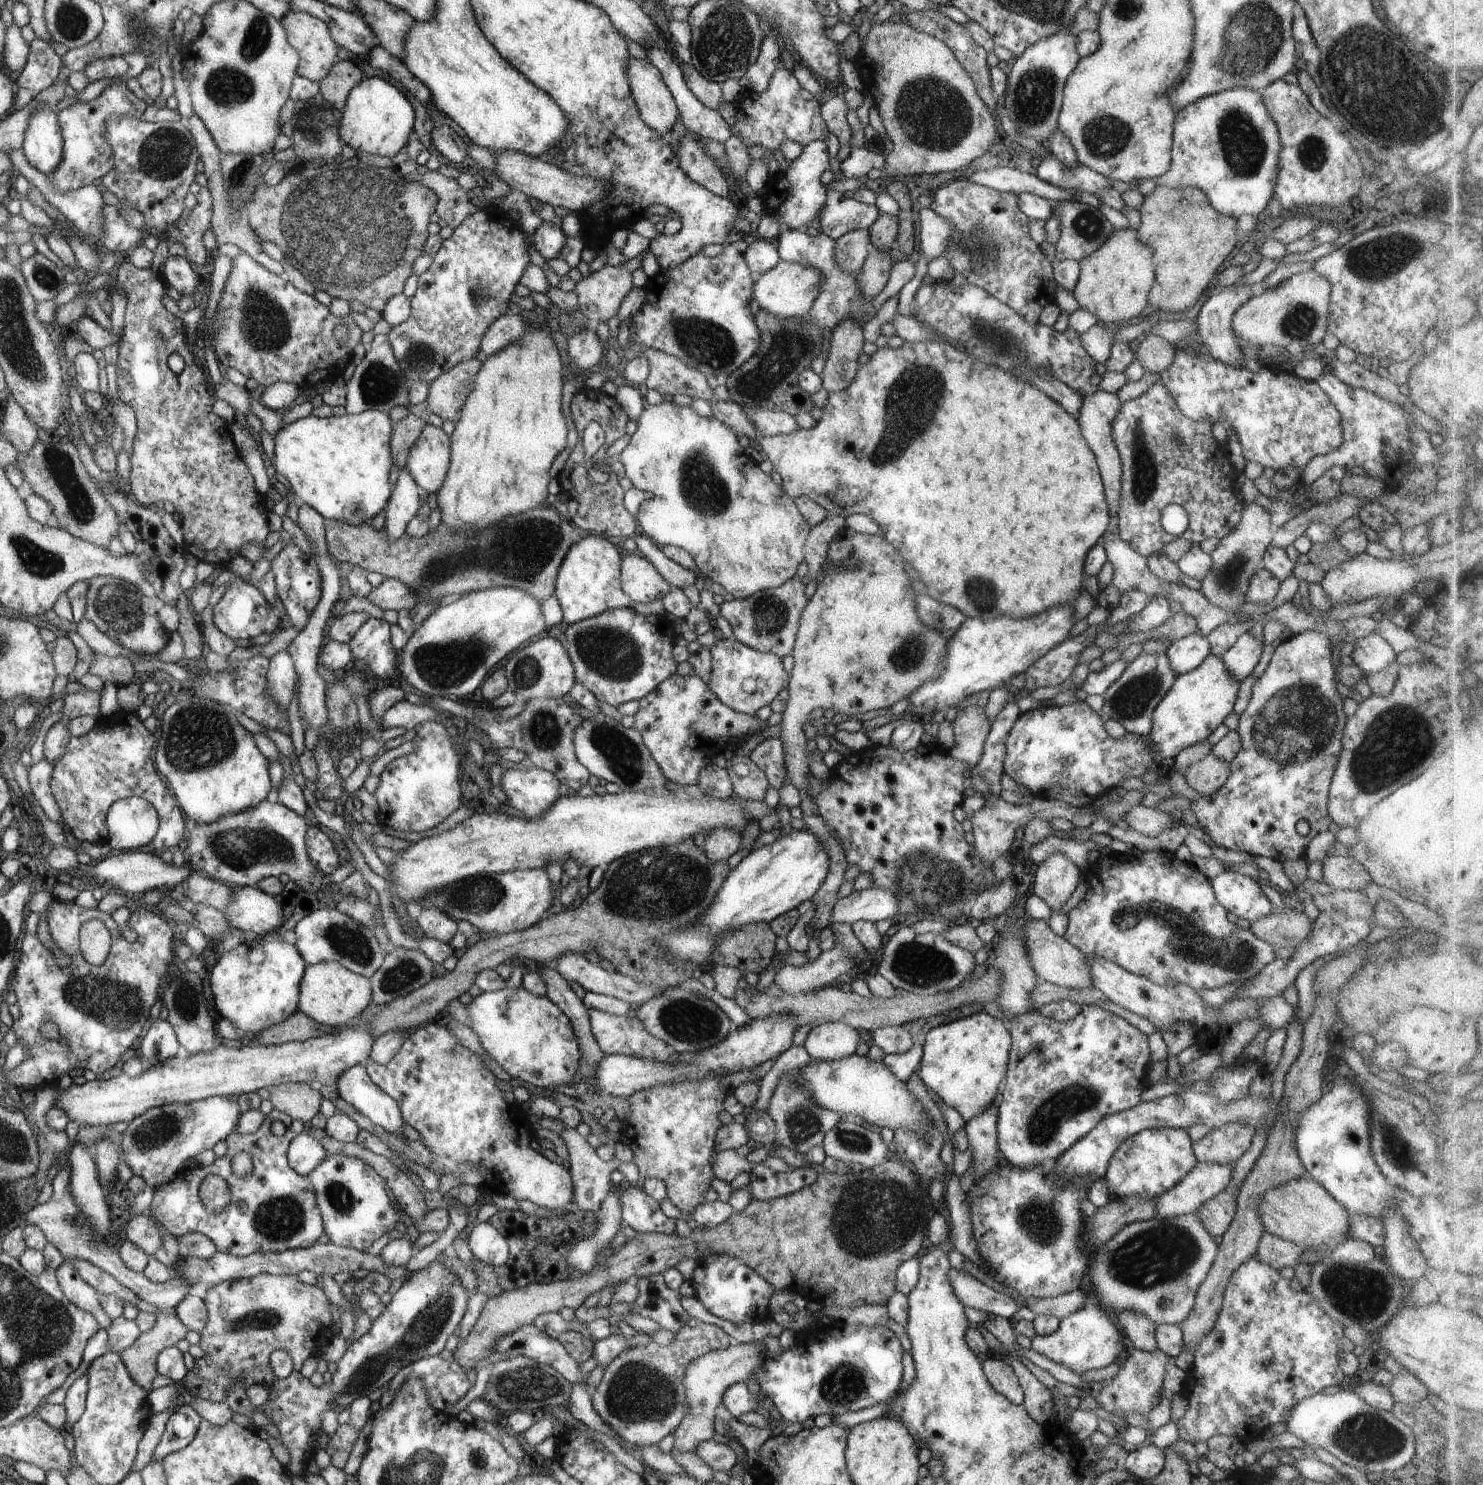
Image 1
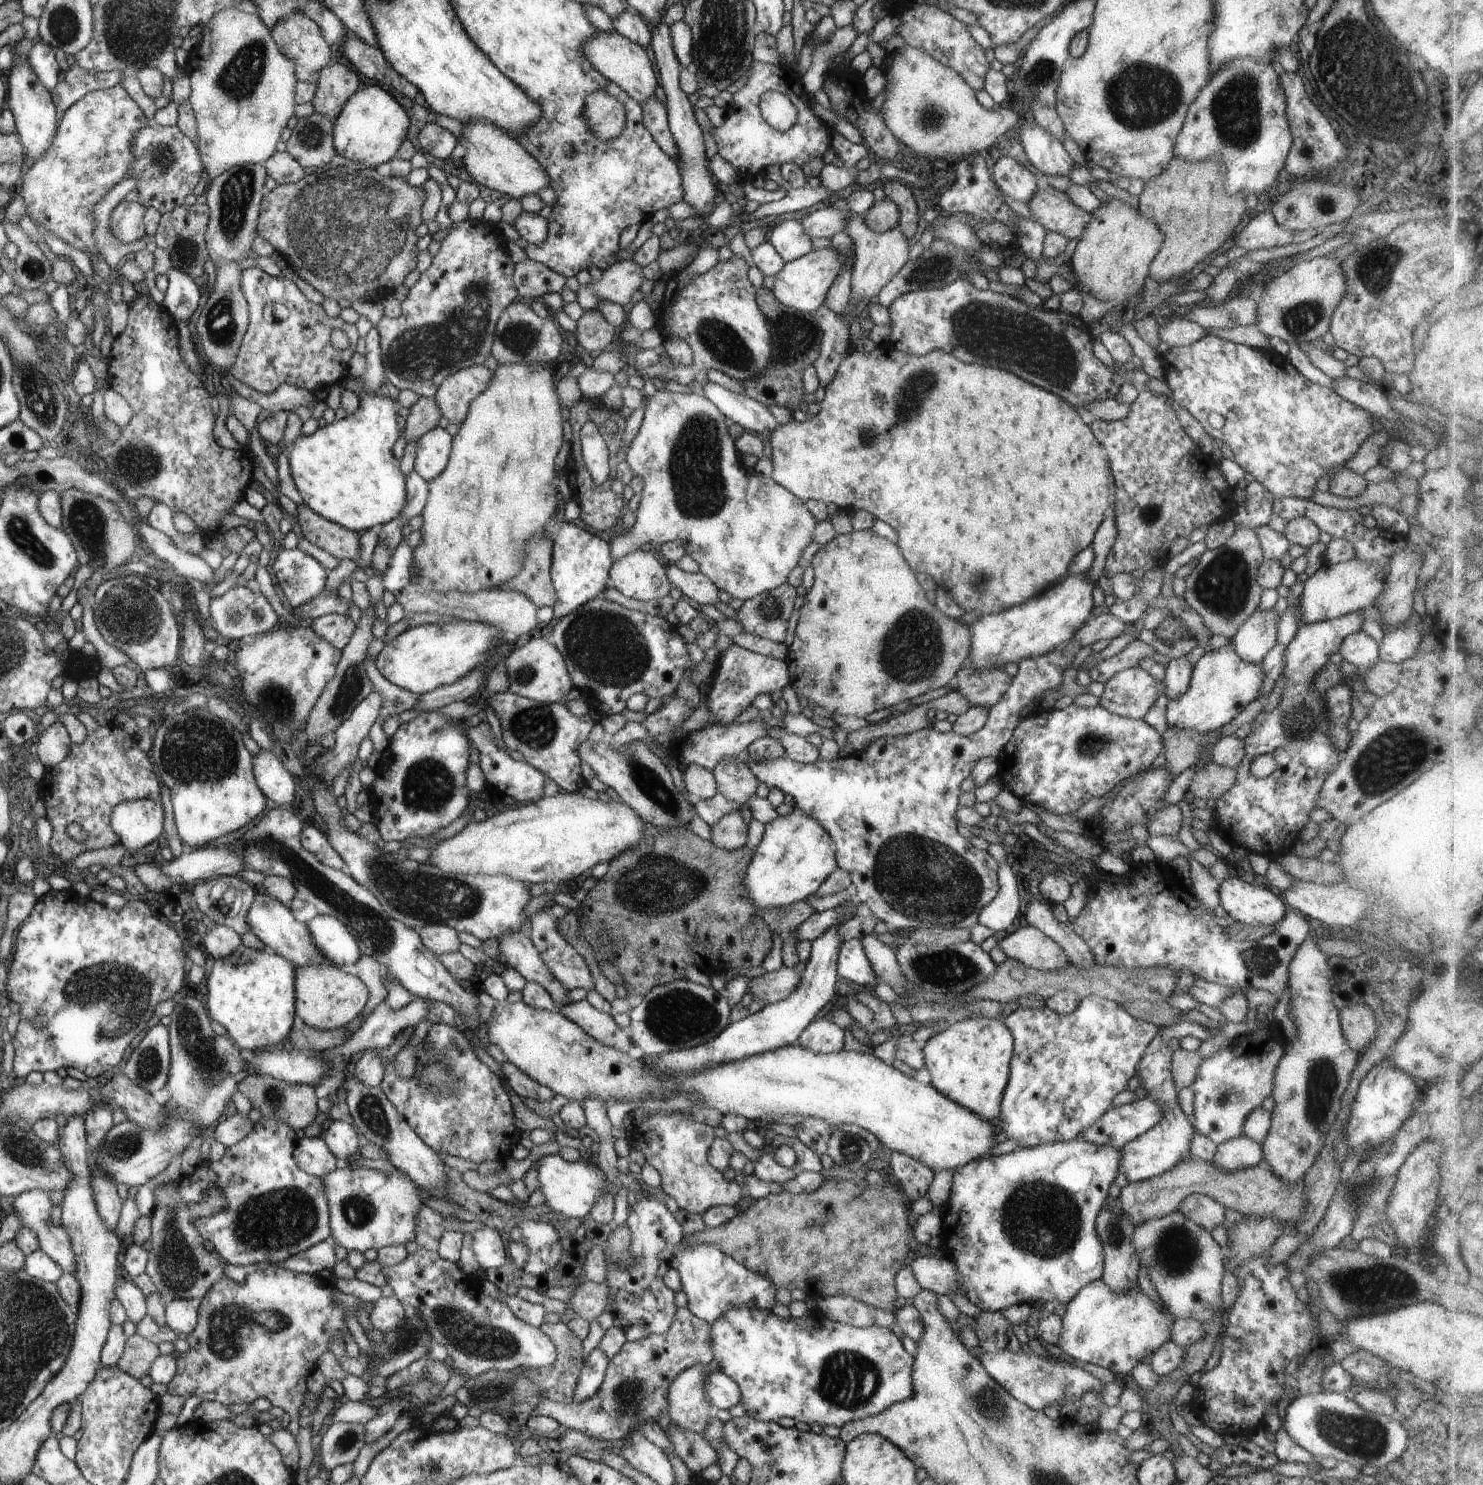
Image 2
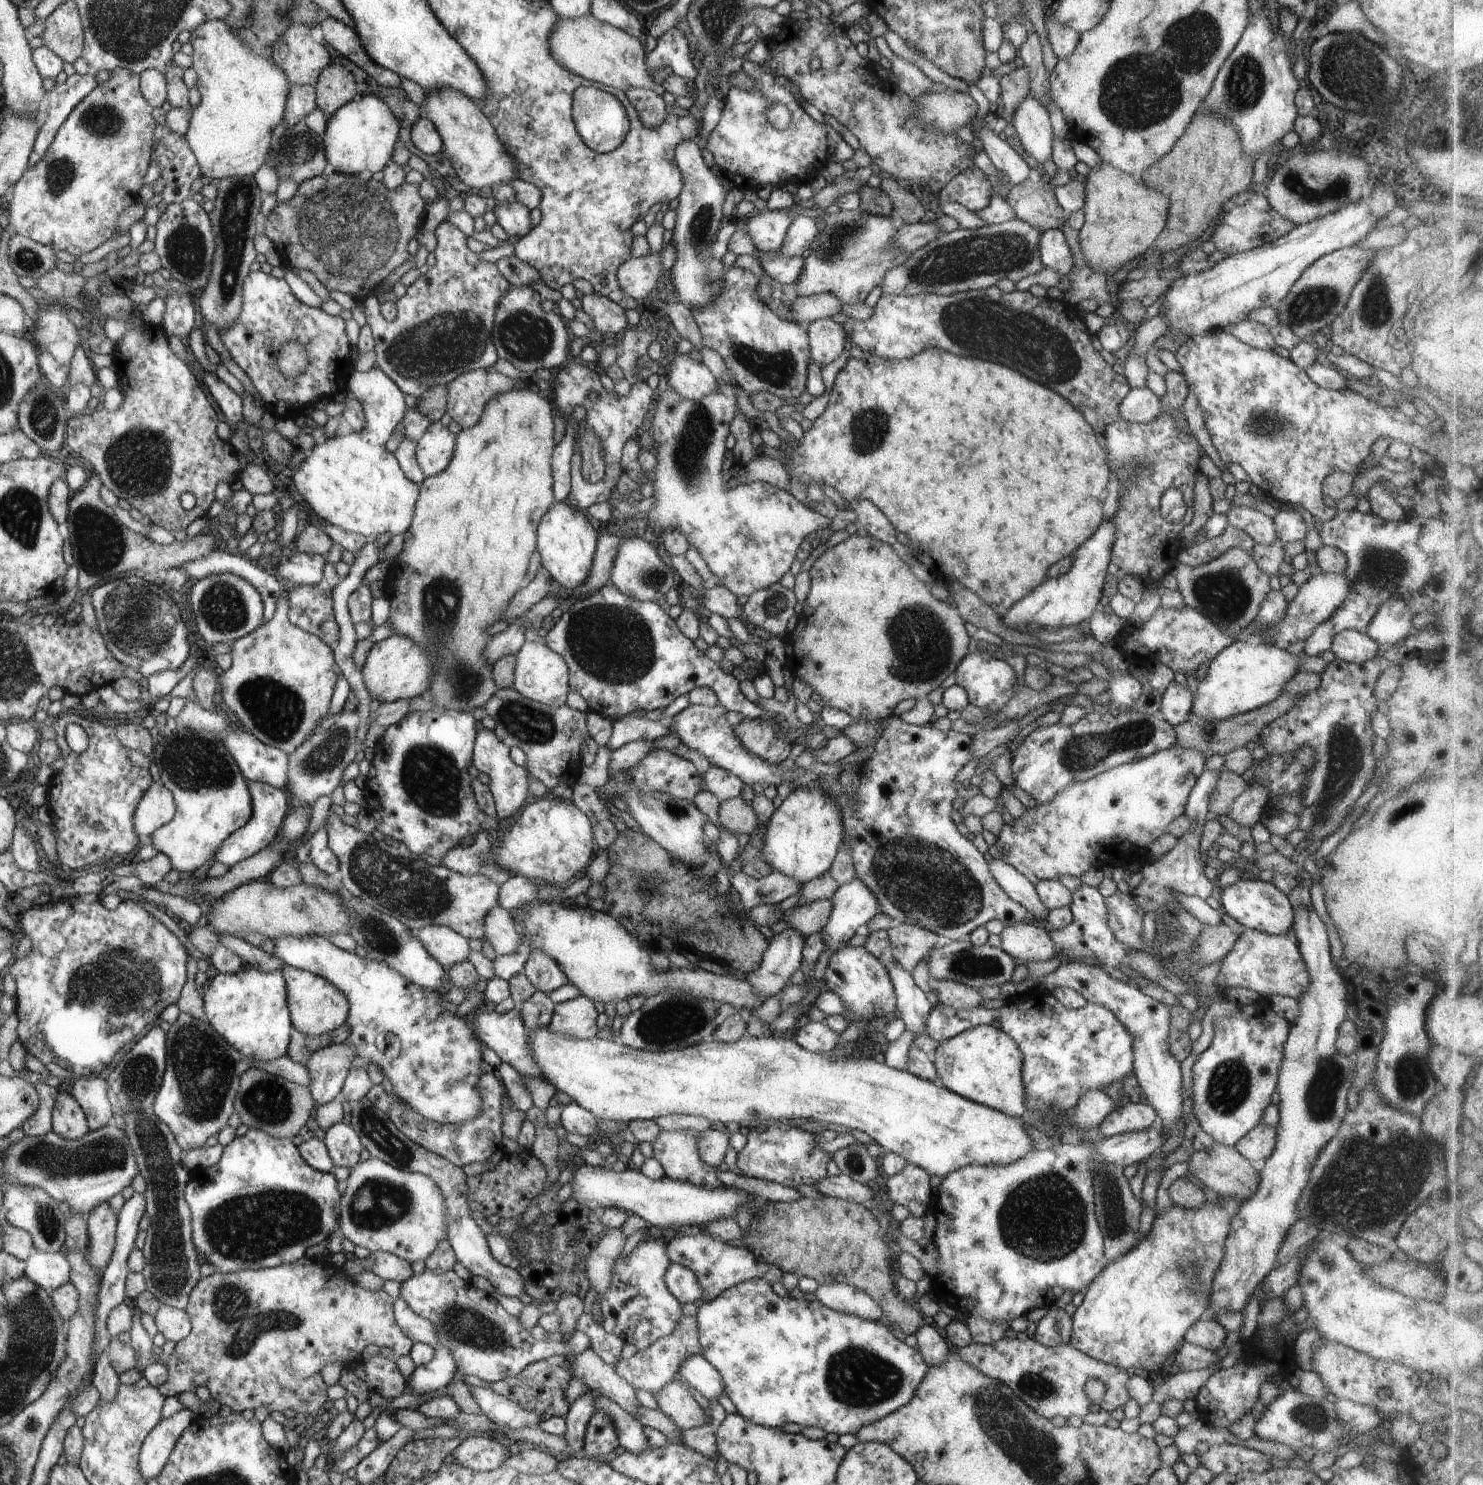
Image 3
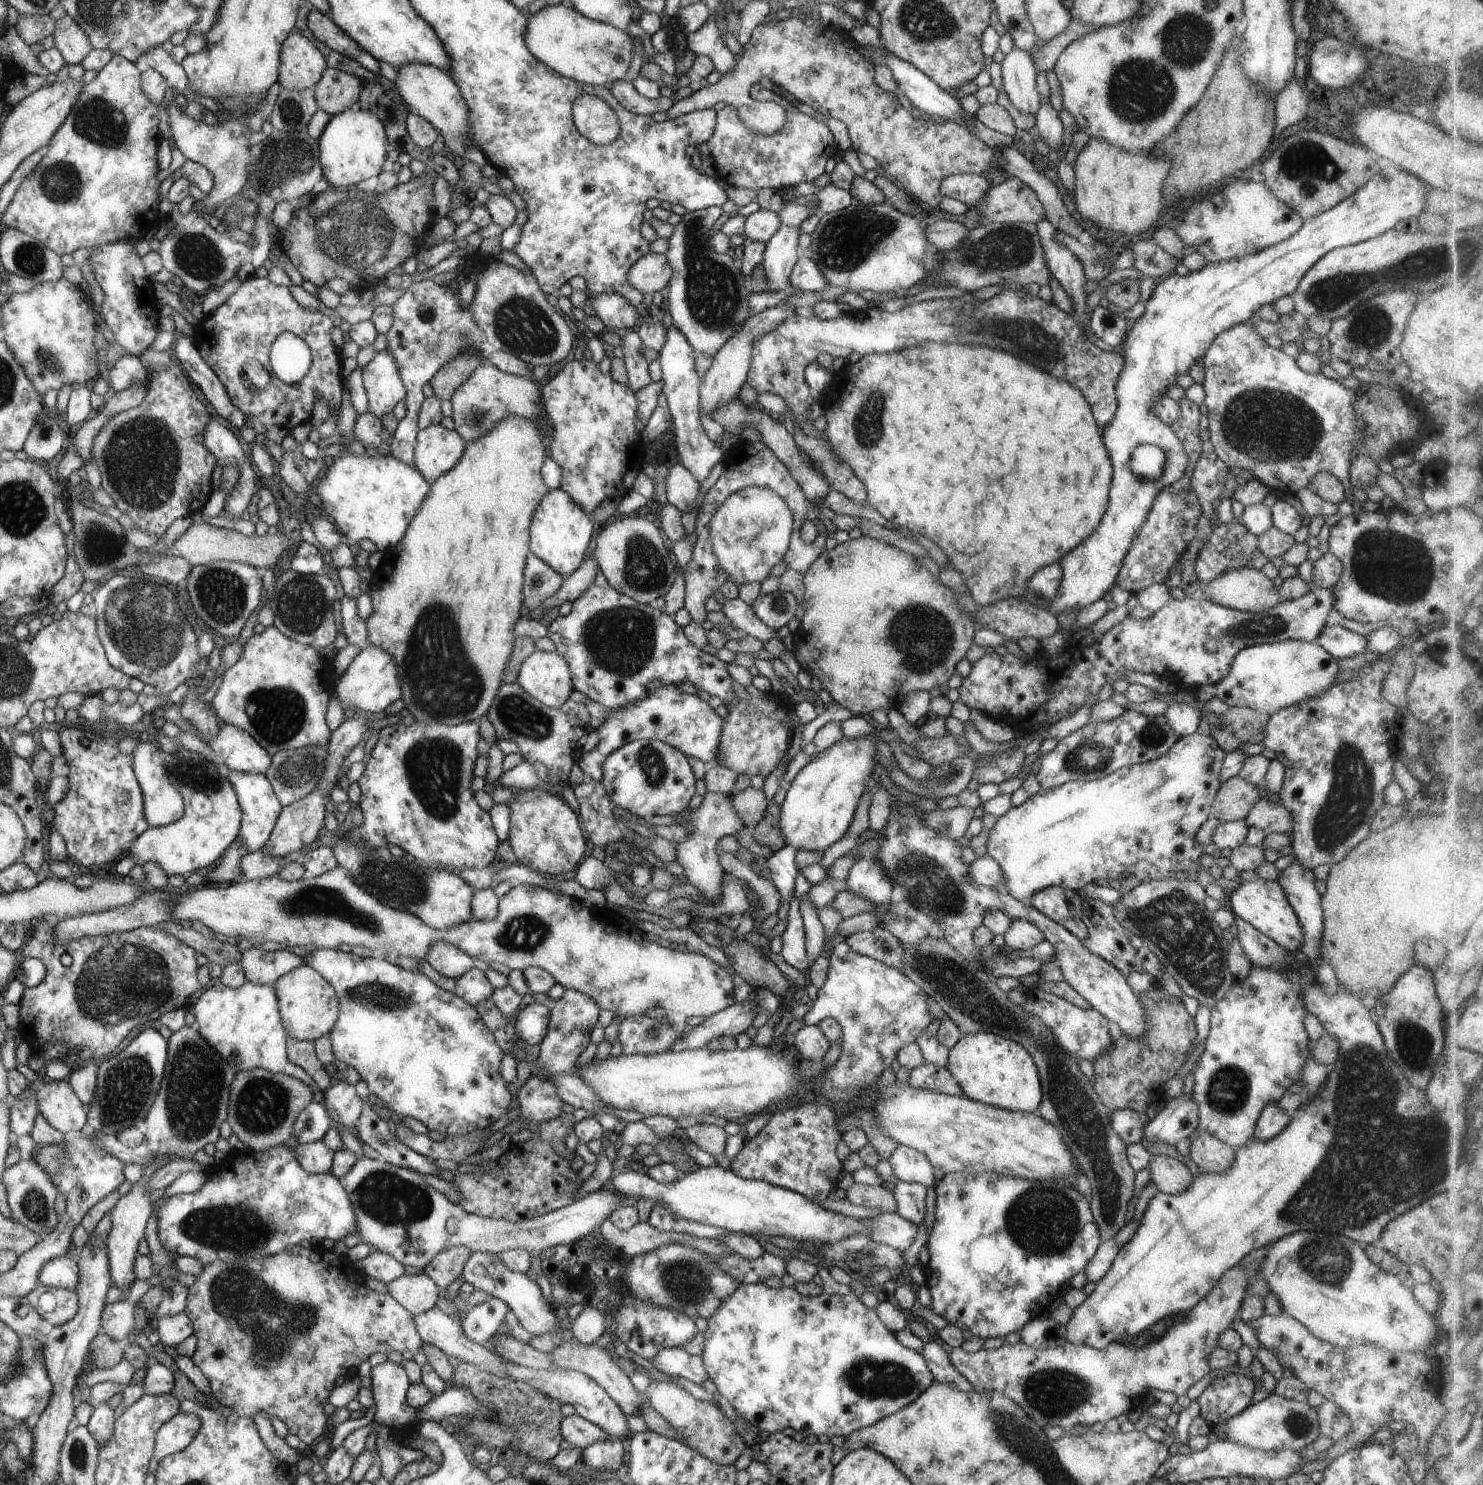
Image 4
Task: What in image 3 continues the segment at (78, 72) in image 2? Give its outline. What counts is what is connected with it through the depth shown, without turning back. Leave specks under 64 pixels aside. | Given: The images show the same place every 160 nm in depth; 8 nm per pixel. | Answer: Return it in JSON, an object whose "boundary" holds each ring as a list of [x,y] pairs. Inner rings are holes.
{"boundary":[[[73,74],[68,76],[64,84],[55,84],[48,91],[43,110],[43,119],[30,154],[30,166],[34,168],[44,157],[46,150],[50,148],[54,141],[58,128],[62,126],[64,120],[72,113],[72,110],[88,95],[98,83],[94,74],[88,75]]]}

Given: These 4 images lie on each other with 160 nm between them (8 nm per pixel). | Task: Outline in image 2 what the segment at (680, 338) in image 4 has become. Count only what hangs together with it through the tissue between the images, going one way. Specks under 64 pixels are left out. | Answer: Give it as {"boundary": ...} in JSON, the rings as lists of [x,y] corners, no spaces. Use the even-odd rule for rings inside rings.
{"boundary":[[[708,381],[705,384],[704,397],[720,410],[724,417],[742,426],[746,431],[759,434],[765,439],[780,426],[764,404],[746,395],[736,394],[724,386]]]}

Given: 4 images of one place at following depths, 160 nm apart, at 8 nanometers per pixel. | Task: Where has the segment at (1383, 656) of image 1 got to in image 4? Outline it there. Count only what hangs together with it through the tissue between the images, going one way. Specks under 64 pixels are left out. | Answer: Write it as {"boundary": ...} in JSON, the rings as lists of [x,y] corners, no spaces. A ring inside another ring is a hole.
{"boundary":[[[1340,624],[1326,626],[1316,642],[1333,658],[1351,658],[1360,654],[1368,654],[1368,640]]]}

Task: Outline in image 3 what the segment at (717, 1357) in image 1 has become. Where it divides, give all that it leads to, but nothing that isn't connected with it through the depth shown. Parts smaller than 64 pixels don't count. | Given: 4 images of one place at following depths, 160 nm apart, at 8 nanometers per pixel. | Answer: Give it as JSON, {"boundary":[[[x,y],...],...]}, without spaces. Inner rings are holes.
{"boundary":[[[684,1380],[668,1382],[653,1396],[658,1403],[658,1409],[682,1431],[710,1422],[708,1414],[694,1400],[690,1386]]]}

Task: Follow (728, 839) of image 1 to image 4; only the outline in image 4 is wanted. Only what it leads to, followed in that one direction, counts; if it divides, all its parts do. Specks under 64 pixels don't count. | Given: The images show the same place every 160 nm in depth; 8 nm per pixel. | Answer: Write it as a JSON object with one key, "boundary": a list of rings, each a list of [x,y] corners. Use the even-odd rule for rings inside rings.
{"boundary":[[[752,787],[733,793],[730,802],[736,810],[734,814],[738,814],[738,818],[742,818],[742,822],[744,822],[744,826],[750,829],[758,825],[758,822],[764,818],[770,804],[762,789]]]}

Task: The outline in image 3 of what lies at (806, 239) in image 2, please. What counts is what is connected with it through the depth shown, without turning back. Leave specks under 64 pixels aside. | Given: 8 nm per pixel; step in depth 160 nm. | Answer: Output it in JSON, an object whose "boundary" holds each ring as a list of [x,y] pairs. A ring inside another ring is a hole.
{"boundary":[[[765,210],[748,220],[735,219],[736,230],[746,230],[760,251],[778,252],[784,248],[786,232],[790,230],[794,218],[788,210]]]}

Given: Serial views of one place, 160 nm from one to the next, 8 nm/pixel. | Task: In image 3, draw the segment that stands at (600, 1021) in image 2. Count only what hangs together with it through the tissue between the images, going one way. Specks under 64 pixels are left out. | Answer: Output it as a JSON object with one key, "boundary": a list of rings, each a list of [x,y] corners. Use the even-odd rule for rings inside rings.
{"boundary":[[[576,996],[562,1004],[556,1004],[550,1028],[556,1034],[570,1036],[570,1038],[592,1039],[599,1032],[598,1012],[593,1000],[586,996]]]}

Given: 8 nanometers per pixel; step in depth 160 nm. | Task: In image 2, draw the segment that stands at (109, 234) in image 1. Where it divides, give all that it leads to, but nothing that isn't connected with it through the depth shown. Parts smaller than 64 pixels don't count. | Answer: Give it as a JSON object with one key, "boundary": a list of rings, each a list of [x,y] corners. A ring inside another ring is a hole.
{"boundary":[[[120,202],[111,215],[112,234],[122,243],[140,241],[145,236],[144,215],[147,209],[142,202]]]}

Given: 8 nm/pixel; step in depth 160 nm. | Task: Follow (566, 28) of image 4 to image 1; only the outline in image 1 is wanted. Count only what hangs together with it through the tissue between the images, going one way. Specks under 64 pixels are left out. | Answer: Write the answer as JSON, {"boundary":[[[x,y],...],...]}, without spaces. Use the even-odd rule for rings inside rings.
{"boundary":[[[630,57],[628,76],[639,118],[667,137],[679,110],[659,70],[648,59]]]}

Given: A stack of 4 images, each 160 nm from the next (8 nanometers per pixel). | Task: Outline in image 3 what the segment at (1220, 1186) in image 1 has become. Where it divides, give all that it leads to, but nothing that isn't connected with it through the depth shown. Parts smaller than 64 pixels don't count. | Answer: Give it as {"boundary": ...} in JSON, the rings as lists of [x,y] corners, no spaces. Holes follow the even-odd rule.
{"boundary":[[[1260,1124],[1240,1138],[1234,1144],[1234,1150],[1238,1150],[1238,1154],[1248,1161],[1266,1162],[1266,1158],[1274,1152],[1275,1143],[1276,1127],[1268,1128],[1266,1124]]]}

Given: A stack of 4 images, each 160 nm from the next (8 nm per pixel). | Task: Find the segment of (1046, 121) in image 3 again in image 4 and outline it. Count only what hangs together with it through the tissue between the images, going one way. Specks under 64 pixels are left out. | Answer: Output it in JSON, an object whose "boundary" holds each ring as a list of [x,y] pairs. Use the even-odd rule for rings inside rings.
{"boundary":[[[1014,47],[1002,65],[1002,84],[1015,110],[1022,115],[1030,114],[1036,118],[1041,106],[1040,94],[1036,88],[1036,64],[1026,50]]]}

